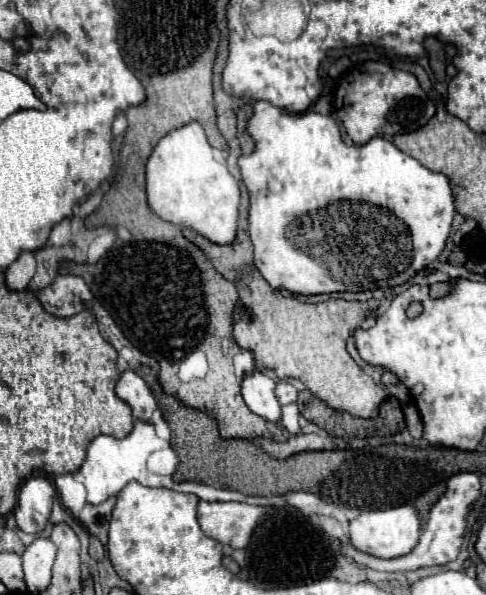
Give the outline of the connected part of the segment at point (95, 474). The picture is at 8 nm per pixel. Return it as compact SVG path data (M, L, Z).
M137 420L133 432L121 440L115 440L113 436L97 436L95 440L91 440L91 444L87 448L87 460L73 474L73 478L87 488L87 502L89 504L101 504L107 498L117 496L119 490L125 484L129 484L131 480L137 480L139 484L149 486L149 488L163 486L163 480L167 480L167 478L151 474L145 466L151 452L161 448L161 446L163 446L163 440L155 434L155 424Z

